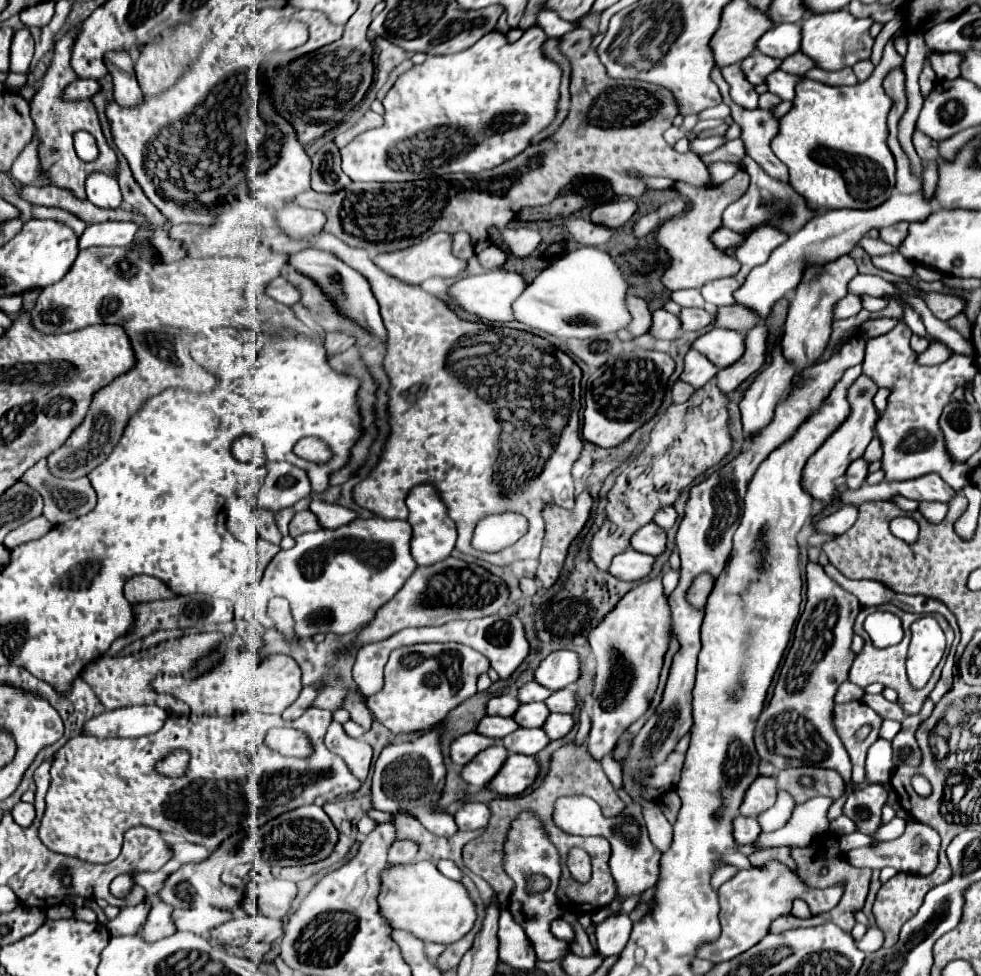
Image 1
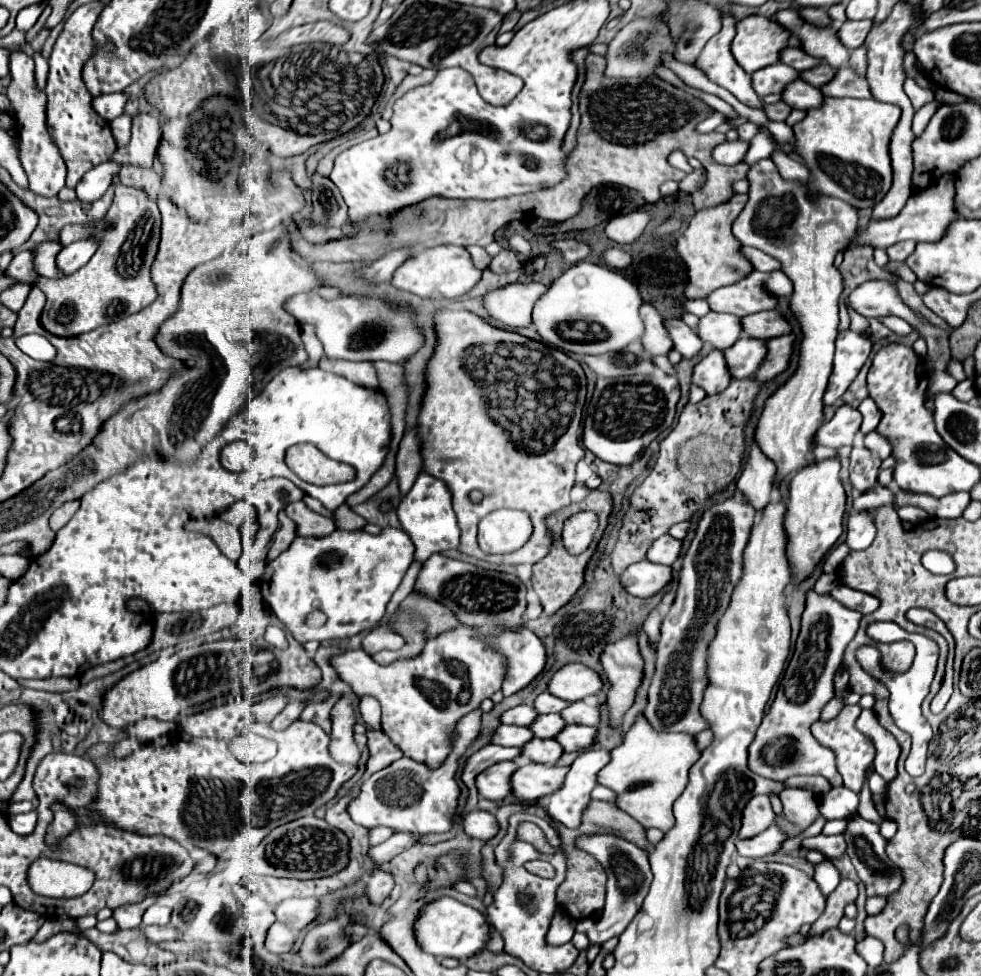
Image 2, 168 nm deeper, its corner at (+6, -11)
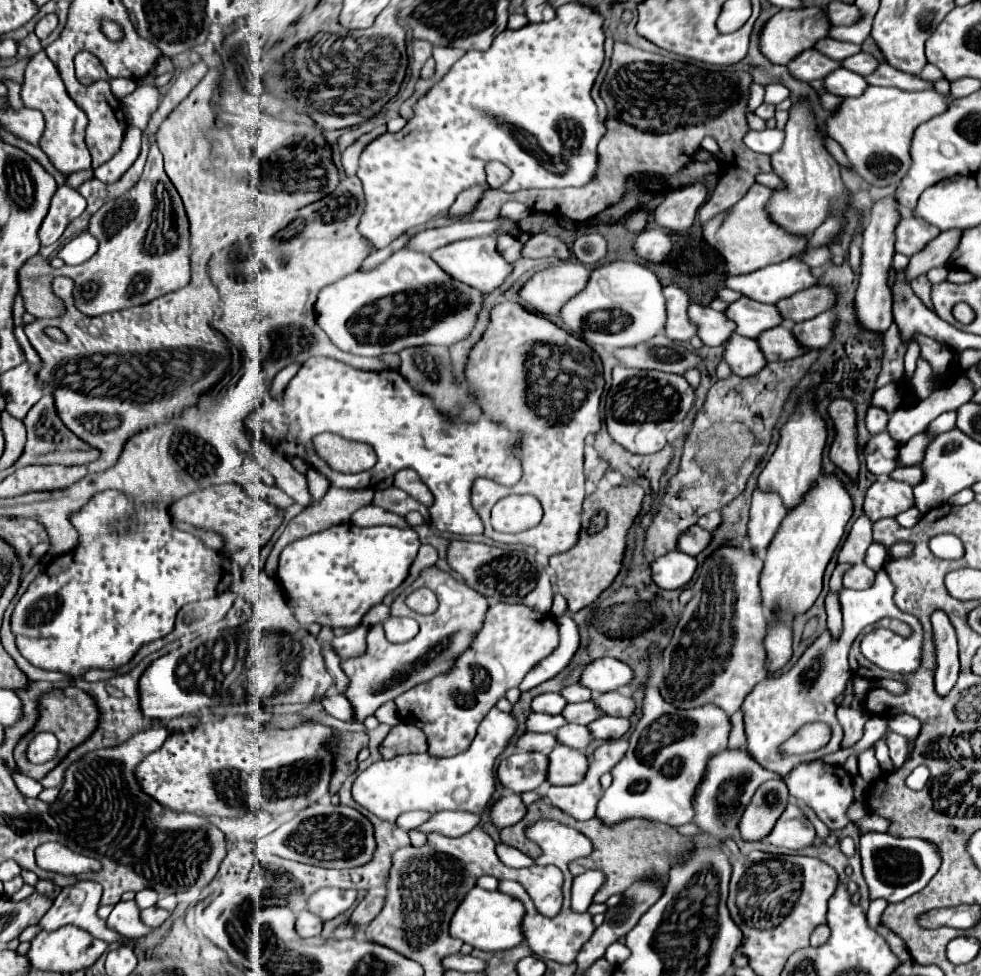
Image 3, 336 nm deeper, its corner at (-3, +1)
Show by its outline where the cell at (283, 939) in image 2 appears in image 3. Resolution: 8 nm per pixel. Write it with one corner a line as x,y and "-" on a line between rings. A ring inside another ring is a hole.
300,911
296,915
294,927
296,927
296,933
300,937
316,937
322,931
322,921
314,913
310,913
310,911

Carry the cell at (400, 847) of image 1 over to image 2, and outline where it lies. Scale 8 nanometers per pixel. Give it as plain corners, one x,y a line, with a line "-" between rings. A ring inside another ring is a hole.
373,873
367,881
369,903
373,905
383,903
383,899
391,893
391,889
393,889
393,877
389,877
387,873

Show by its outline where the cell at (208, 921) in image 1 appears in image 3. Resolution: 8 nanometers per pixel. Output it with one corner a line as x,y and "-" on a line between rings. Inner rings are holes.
150,907
150,909
144,909
144,911
140,913
140,917
142,917
142,921
144,921
148,927
160,927
160,925
170,917
170,913
164,911
164,909
160,909
160,907

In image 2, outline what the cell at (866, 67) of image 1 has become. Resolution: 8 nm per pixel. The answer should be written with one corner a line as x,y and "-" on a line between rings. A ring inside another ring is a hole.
859,47
851,53
849,67
853,67
859,75
865,75
865,47

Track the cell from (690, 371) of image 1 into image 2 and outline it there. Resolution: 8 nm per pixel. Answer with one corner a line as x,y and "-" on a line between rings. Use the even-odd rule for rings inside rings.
719,349
711,351
705,359
701,359
701,361
695,365
693,383
699,385
699,387
703,387
703,389
707,391
707,395
725,391
731,381
733,381
733,377
731,377
731,373
729,373
725,355
723,355
723,351
719,351

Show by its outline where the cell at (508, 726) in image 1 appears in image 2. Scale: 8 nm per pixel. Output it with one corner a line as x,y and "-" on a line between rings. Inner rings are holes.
501,725
493,735
493,743
505,747
523,747
531,739
533,731
529,727
515,727
515,725

